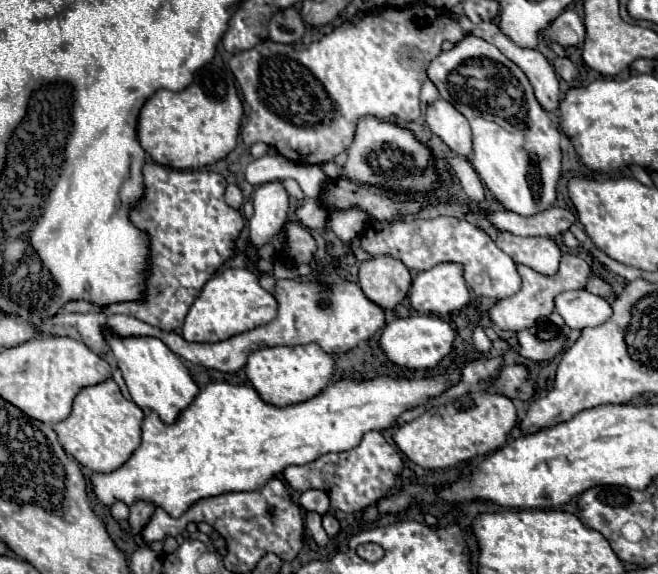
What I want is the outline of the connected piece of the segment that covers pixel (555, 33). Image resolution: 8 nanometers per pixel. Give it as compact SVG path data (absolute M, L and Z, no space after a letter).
M573 10L561 12L549 26L551 38L561 46L577 46L585 40L585 26L583 20Z

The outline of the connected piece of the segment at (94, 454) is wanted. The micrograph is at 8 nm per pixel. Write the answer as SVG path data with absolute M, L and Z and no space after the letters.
M105 380L83 388L73 400L73 412L69 418L53 424L53 430L57 432L65 452L81 466L91 472L107 474L125 464L133 450L141 444L141 420L143 410L133 400L127 400L113 380Z

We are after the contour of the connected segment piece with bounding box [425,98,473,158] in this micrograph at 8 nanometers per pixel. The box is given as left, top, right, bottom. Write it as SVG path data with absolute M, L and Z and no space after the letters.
M439 98L431 106L427 106L425 120L427 120L427 126L431 128L431 132L435 136L439 136L453 152L457 152L465 158L471 156L473 148L471 148L469 122L461 112L453 110L453 106L449 106L449 102L441 102L441 98Z

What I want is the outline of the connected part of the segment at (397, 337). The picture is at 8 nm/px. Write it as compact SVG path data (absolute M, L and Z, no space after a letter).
M425 314L425 316L397 318L391 324L387 324L385 330L381 330L379 346L393 364L413 370L429 370L435 368L451 352L453 340L455 340L455 330L449 324L445 324L437 316Z

